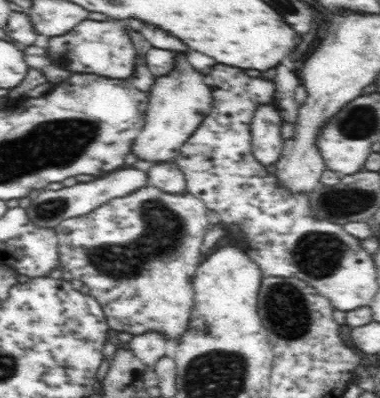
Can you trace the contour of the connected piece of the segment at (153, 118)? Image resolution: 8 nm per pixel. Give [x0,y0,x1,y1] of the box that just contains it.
[133,56,213,162]

